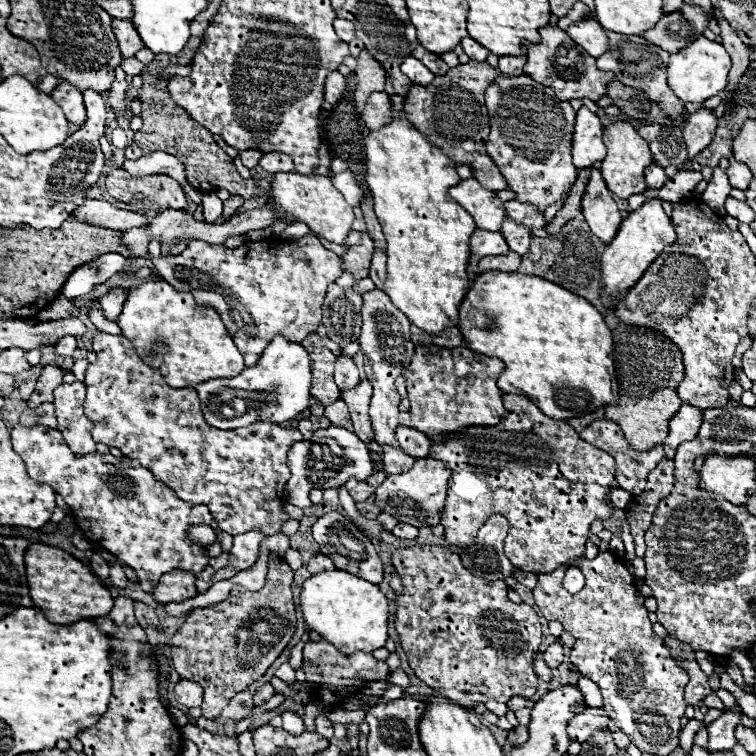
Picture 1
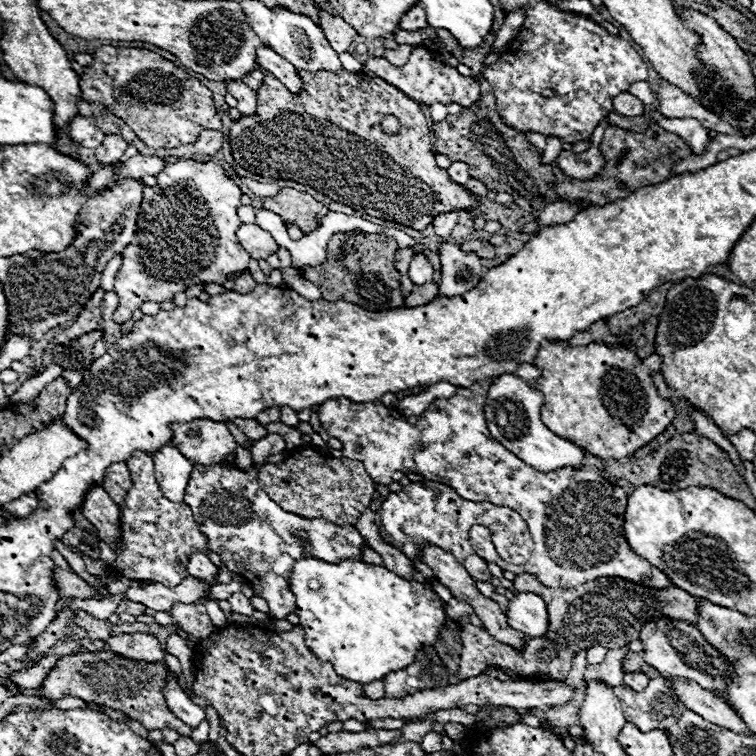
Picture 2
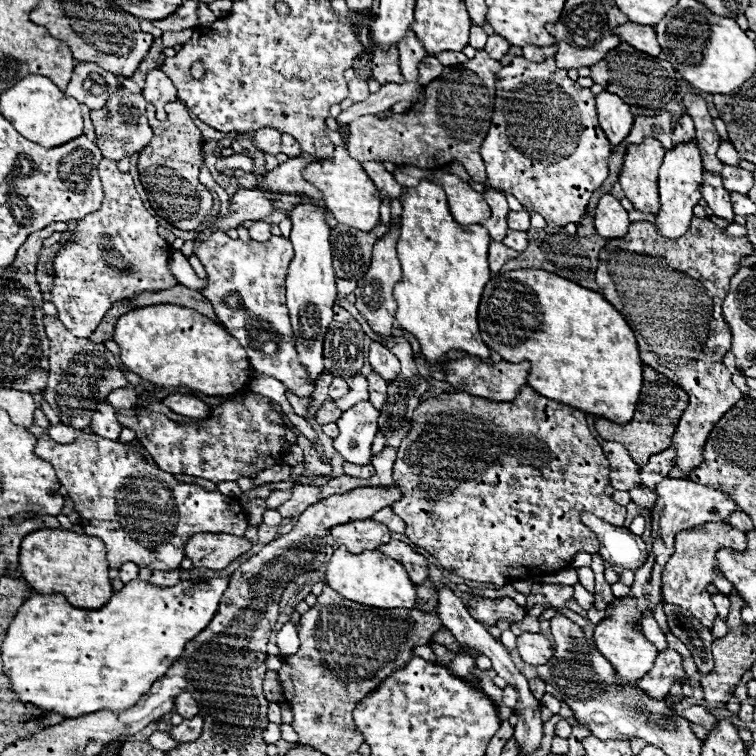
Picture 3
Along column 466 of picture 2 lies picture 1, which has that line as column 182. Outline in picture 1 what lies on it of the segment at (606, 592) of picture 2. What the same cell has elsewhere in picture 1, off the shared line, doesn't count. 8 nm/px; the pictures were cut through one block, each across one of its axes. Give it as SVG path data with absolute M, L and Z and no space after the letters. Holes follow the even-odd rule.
M270 556L268 558L268 574L266 574L266 586L258 592L248 592L242 588L234 588L230 596L222 604L206 606L206 608L194 608L192 614L186 618L186 622L180 626L180 630L172 636L172 660L174 666L180 672L180 678L194 680L204 688L204 702L202 702L202 716L204 718L216 718L222 708L242 690L246 690L250 684L254 684L264 672L272 666L272 662L282 654L286 644L290 642L294 634L296 624L296 612L292 602L292 576L294 572L284 562L282 556Z

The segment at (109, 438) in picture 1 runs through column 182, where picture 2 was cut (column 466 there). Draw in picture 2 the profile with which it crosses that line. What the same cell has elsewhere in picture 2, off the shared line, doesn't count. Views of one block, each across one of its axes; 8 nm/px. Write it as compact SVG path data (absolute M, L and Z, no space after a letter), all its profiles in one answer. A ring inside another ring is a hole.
M488 378L488 380L482 380L480 384L474 384L472 388L456 388L456 394L454 394L454 396L450 396L450 398L438 398L436 402L432 402L430 408L428 408L424 414L420 414L418 424L408 424L406 418L404 418L404 414L400 414L400 412L394 410L394 408L384 406L384 404L378 402L378 400L376 400L376 402L368 402L368 404L356 404L356 402L350 402L350 400L346 400L346 398L328 400L328 402L320 404L318 416L320 416L322 428L324 428L332 438L338 438L338 440L342 442L342 456L344 456L344 458L350 458L350 460L360 460L360 462L364 462L366 472L370 474L370 478L372 478L376 484L390 484L392 472L400 470L400 472L404 472L404 474L420 474L420 476L424 476L424 478L428 478L428 480L434 480L434 482L440 480L440 482L444 482L446 486L452 486L464 500L472 500L472 502L492 502L492 504L496 504L496 506L506 506L506 508L516 510L516 512L524 518L524 522L526 522L526 526L528 526L528 530L530 530L530 534L532 534L532 538L534 538L534 552L532 552L532 556L530 556L530 560L528 560L526 564L514 565L502 560L502 558L496 554L496 550L494 550L494 546L492 546L492 542L490 542L490 532L488 532L488 528L484 528L484 526L472 526L472 528L470 528L470 542L472 542L472 548L476 550L476 554L480 554L480 558L484 558L486 562L498 564L502 570L510 570L510 572L514 572L516 576L518 576L518 574L536 574L536 576L540 578L540 582L544 582L544 586L556 586L556 588L576 588L576 586L580 586L580 584L592 582L592 580L602 578L602 576L606 576L606 578L620 576L620 578L624 578L624 580L628 580L628 582L636 582L636 584L642 584L642 586L646 586L646 588L656 588L656 590L668 588L668 586L672 584L670 578L668 578L662 570L654 568L650 562L638 558L638 556L630 550L630 546L628 546L628 542L626 542L626 538L624 538L624 528L622 528L622 526L624 526L624 512L626 512L628 494L626 494L620 486L612 486L612 484L610 484L608 480L604 480L598 472L592 472L592 470L588 470L588 468L572 468L572 466L566 466L566 468L552 470L552 472L538 472L538 470L534 470L532 466L528 466L526 462L522 462L520 458L516 458L510 450L506 450L500 442L496 442L496 440L490 436L490 432L488 432L488 428L486 428L484 412L482 412L482 408L484 408L484 396L488 394L490 384L492 384L492 380Z

